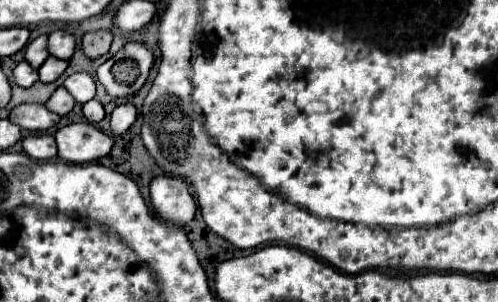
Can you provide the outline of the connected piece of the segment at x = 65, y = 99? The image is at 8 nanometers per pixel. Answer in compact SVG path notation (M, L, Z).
M61 86L61 88L57 88L57 90L53 92L53 96L47 100L45 106L47 106L49 110L57 112L59 116L63 116L63 114L67 114L67 112L73 110L73 106L75 106L75 98Z

